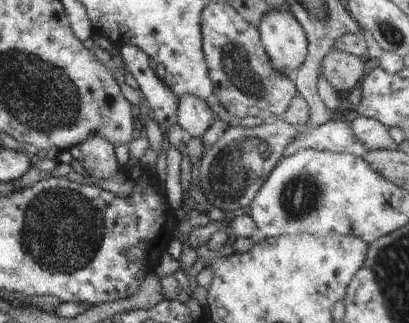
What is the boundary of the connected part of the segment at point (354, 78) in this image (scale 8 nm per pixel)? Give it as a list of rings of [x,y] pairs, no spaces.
[[[336,48],[329,51],[322,60],[322,75],[338,92],[351,92],[361,86],[365,64],[359,57]]]

